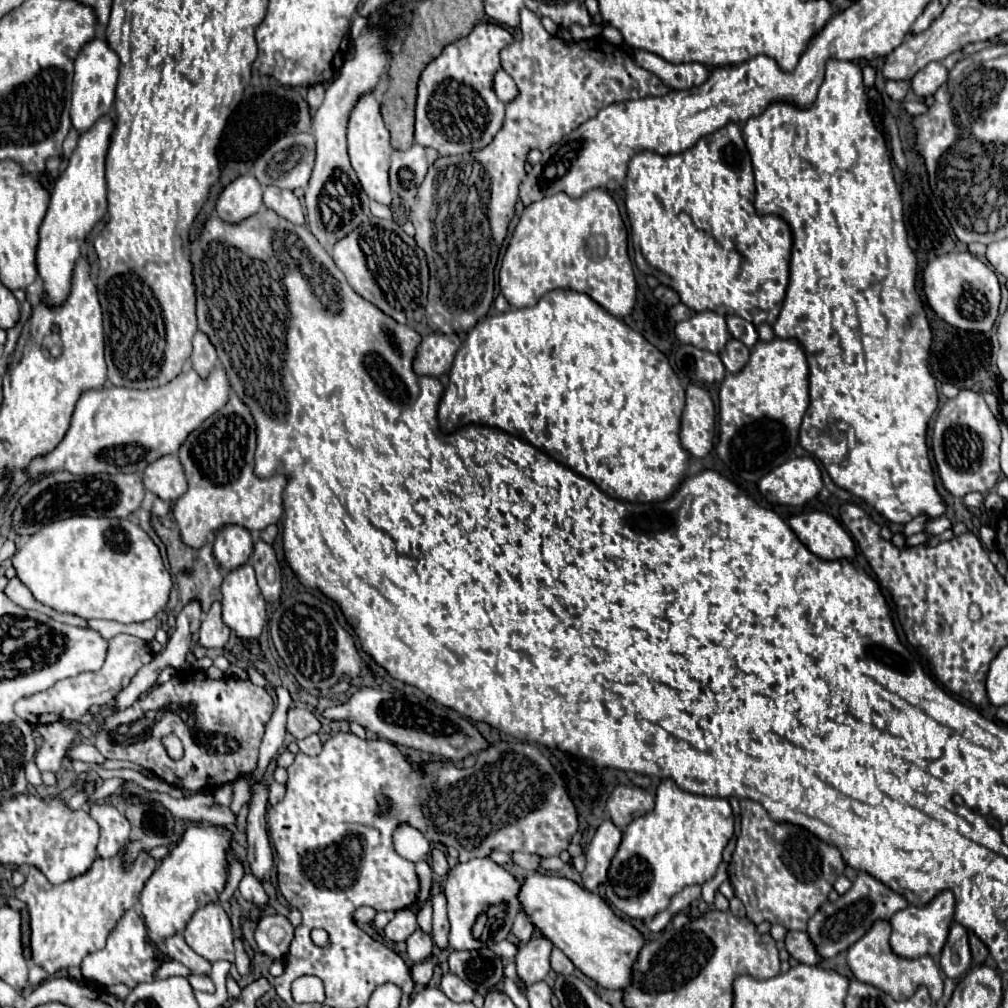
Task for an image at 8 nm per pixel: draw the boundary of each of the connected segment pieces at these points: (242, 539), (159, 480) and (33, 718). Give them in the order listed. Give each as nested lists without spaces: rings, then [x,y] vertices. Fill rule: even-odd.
[[[225,525],[215,535],[213,553],[223,569],[233,571],[249,561],[253,553],[253,537],[239,525]]]
[[[165,455],[149,463],[143,471],[143,485],[163,501],[177,501],[187,489],[187,479],[177,455]]]
[[[115,635],[111,639],[111,651],[107,651],[103,669],[99,671],[89,671],[89,673],[79,673],[77,677],[69,677],[63,681],[57,681],[49,691],[39,693],[35,697],[27,697],[15,703],[15,713],[31,723],[31,725],[43,725],[43,723],[55,723],[61,719],[77,719],[91,707],[101,707],[111,703],[117,693],[129,685],[131,677],[149,661],[153,659],[151,647],[147,641],[131,637],[131,635]]]

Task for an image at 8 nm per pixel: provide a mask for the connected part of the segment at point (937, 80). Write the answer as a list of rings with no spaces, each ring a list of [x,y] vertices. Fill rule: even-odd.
[[[931,61],[925,69],[919,69],[913,79],[911,87],[917,97],[931,97],[943,83],[947,81],[947,69],[939,61]]]

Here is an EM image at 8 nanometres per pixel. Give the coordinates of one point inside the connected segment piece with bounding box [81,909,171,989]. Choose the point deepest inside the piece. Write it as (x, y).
(128, 958)

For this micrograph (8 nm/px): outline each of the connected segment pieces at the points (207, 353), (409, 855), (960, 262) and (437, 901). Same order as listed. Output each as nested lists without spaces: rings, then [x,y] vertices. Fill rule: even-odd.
[[[197,331],[195,333],[195,339],[193,339],[193,353],[191,353],[191,365],[193,369],[197,371],[197,375],[201,379],[205,379],[213,367],[217,365],[217,353],[215,353],[215,347],[209,343],[207,335]]]
[[[403,825],[395,831],[393,843],[395,843],[395,851],[413,863],[427,861],[431,855],[431,843],[417,829],[409,825]]]
[[[951,251],[935,257],[923,271],[923,293],[929,307],[951,327],[963,331],[991,331],[1001,301],[999,281],[991,267],[981,263],[969,251]]]
[[[433,883],[431,887],[431,901],[433,901],[433,941],[445,949],[447,947],[447,935],[449,935],[449,921],[447,921],[447,903],[441,891],[441,883]]]

